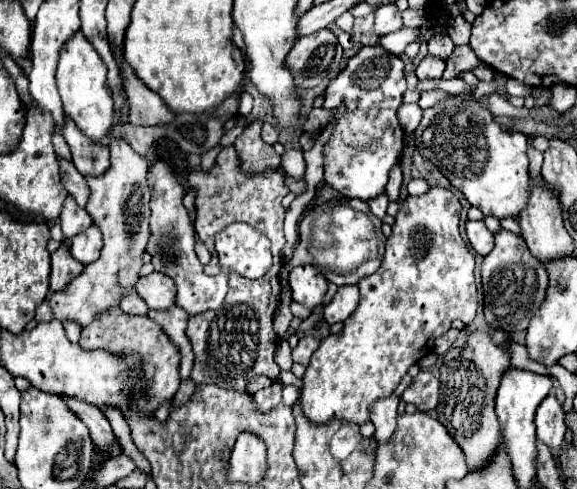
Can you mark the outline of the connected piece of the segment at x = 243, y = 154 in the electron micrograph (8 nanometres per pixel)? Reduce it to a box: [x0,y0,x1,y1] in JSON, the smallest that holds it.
[234,119,280,173]

